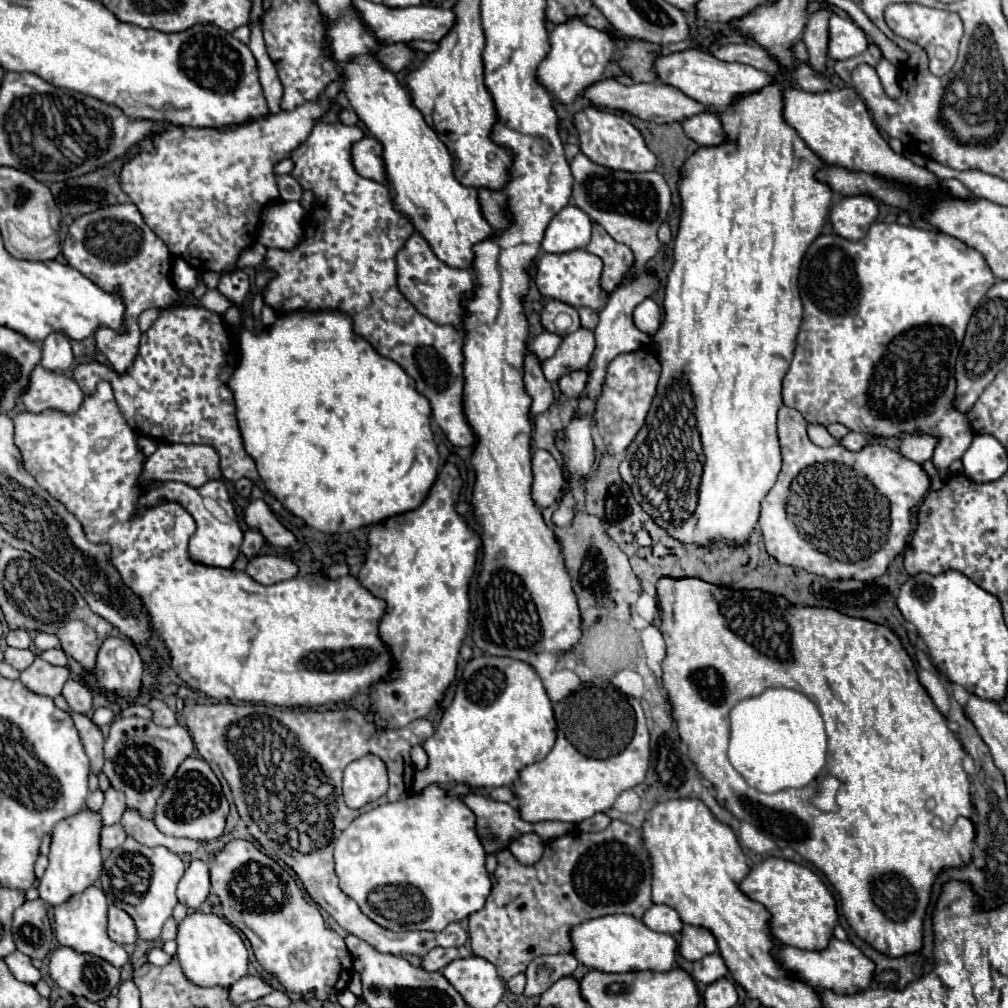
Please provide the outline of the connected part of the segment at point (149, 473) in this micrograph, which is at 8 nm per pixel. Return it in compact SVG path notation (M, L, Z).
M184 443L158 445L156 453L146 459L140 475L142 485L148 485L152 481L180 481L190 487L202 487L204 483L214 479L222 479L218 453L210 445L184 445Z

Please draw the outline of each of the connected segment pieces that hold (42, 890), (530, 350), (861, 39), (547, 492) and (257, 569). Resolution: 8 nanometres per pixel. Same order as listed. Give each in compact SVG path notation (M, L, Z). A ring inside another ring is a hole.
M80 811L78 815L64 819L54 827L52 845L50 845L50 865L40 881L38 895L48 907L58 907L68 901L72 895L82 893L90 885L94 885L102 873L102 853L98 847L98 831L102 829L100 815L94 819L90 811Z
M544 331L538 337L526 341L526 353L536 355L540 361L544 361L544 359L550 359L556 353L560 343L562 343L562 337L550 335L548 331Z
M832 15L828 23L828 55L832 59L848 59L860 55L868 47L864 31L850 19Z
M536 449L532 453L532 499L538 507L550 507L558 503L558 495L562 495L562 467L554 461L554 457L544 451Z
M258 555L248 561L246 573L262 585L274 585L296 577L298 567L290 559L284 559L278 555Z

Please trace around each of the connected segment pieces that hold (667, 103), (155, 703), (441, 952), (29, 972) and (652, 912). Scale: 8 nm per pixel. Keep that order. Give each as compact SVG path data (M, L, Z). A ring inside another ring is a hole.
M604 79L604 81L594 83L594 87L588 87L584 91L584 95L594 105L600 105L606 109L620 109L620 111L636 115L644 121L652 121L652 123L674 123L674 121L682 123L682 121L690 119L692 115L708 111L706 105L694 101L692 97L684 95L680 89L666 85L666 83L656 83L656 85L654 83L634 83L634 85L626 87L626 85L618 83L616 79Z
M152 699L148 707L150 707L152 713L154 713L154 723L156 723L156 725L160 725L160 727L170 727L170 725L176 723L176 715L174 715L162 701Z
M436 947L432 949L428 955L422 957L422 967L426 971L442 971L448 963L452 963L454 959L458 959L458 949L444 949L444 947Z
M14 951L6 957L2 957L2 961L6 961L10 973L22 981L22 983L28 983L28 985L36 985L40 981L40 971L32 965L32 959L20 951Z
M652 905L644 913L642 921L650 929L662 931L662 933L668 933L668 935L674 935L674 933L682 931L682 925L684 925L682 919L680 919L680 915L678 915L678 911L672 909L672 907L668 907L668 905Z

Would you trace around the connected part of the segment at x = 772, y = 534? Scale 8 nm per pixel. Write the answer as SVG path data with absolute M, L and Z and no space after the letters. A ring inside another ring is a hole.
M782 407L778 411L782 469L776 485L762 501L758 521L766 551L782 565L800 567L826 579L874 581L886 573L890 561L906 547L912 531L912 517L930 491L930 477L922 465L902 459L894 449L880 443L860 453L846 451L838 445L822 449L808 439L806 425L806 419L796 409Z

